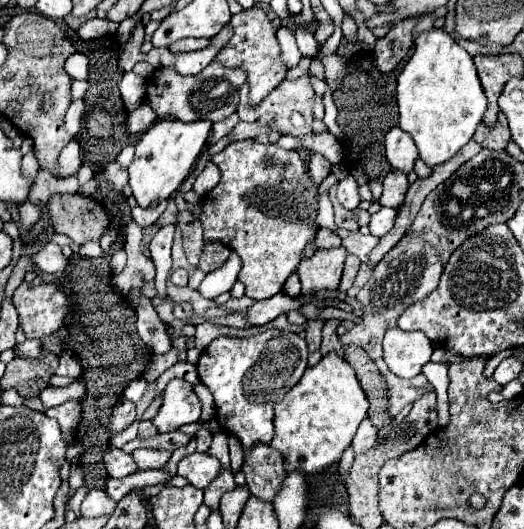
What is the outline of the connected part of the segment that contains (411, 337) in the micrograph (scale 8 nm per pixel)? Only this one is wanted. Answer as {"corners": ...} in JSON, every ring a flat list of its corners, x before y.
{"corners":[[398,327,384,335,384,361,398,377,416,377,422,365,430,361,434,347,420,331,402,331]]}

